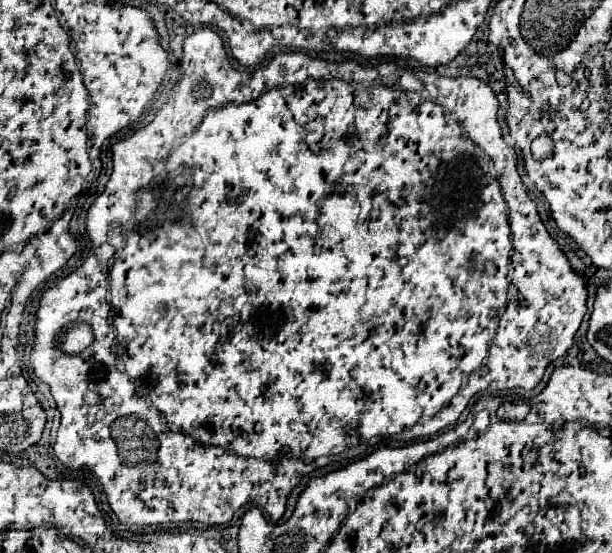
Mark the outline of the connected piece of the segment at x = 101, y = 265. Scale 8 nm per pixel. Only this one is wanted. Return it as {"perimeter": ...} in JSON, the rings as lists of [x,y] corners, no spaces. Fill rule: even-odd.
{"perimeter":[[[199,29],[183,41],[179,83],[176,82],[174,88],[160,95],[159,99],[154,99],[153,96],[149,109],[141,115],[139,121],[129,126],[130,135],[113,145],[113,173],[105,185],[105,191],[89,207],[85,219],[85,229],[91,241],[91,251],[87,259],[71,275],[67,275],[43,293],[39,309],[35,313],[35,345],[31,349],[31,365],[35,369],[35,375],[49,385],[53,399],[57,401],[57,409],[61,411],[61,425],[53,445],[55,455],[69,469],[89,469],[101,481],[107,493],[107,501],[119,521],[129,525],[163,525],[181,521],[223,525],[229,523],[233,513],[247,503],[263,507],[273,519],[273,523],[277,523],[285,515],[287,497],[299,485],[301,477],[319,467],[319,463],[307,461],[313,461],[323,455],[339,455],[349,447],[357,447],[359,443],[369,441],[371,437],[401,433],[405,429],[411,429],[417,421],[422,422],[419,435],[431,437],[441,427],[447,427],[457,421],[459,409],[449,405],[451,397],[453,398],[457,391],[456,395],[463,395],[463,401],[469,401],[485,389],[497,391],[523,387],[531,391],[541,381],[547,365],[557,357],[565,355],[567,349],[573,345],[573,337],[587,313],[587,289],[583,279],[575,273],[557,241],[551,239],[545,225],[541,223],[535,203],[525,193],[525,165],[531,157],[525,157],[523,161],[523,153],[517,149],[513,137],[509,135],[509,125],[505,121],[507,111],[500,111],[500,101],[488,83],[483,83],[477,77],[441,77],[433,72],[429,72],[431,75],[425,77],[428,72],[415,68],[415,75],[423,82],[423,90],[428,90],[421,91],[421,95],[415,91],[383,87],[377,83],[343,83],[341,79],[352,82],[354,73],[349,73],[348,78],[347,71],[344,74],[341,71],[335,73],[335,77],[339,79],[311,79],[303,77],[309,73],[307,61],[303,73],[301,53],[279,53],[269,61],[269,65],[261,67],[257,73],[241,73],[229,65],[231,63],[225,53],[223,39],[213,29]],[[473,145],[481,147],[493,161],[485,155],[473,155]],[[153,195],[159,195],[159,205],[165,209],[165,215],[179,215],[179,219],[171,225],[163,221],[161,225],[149,229],[149,215],[153,215]],[[165,419],[187,435],[171,431]]]}

